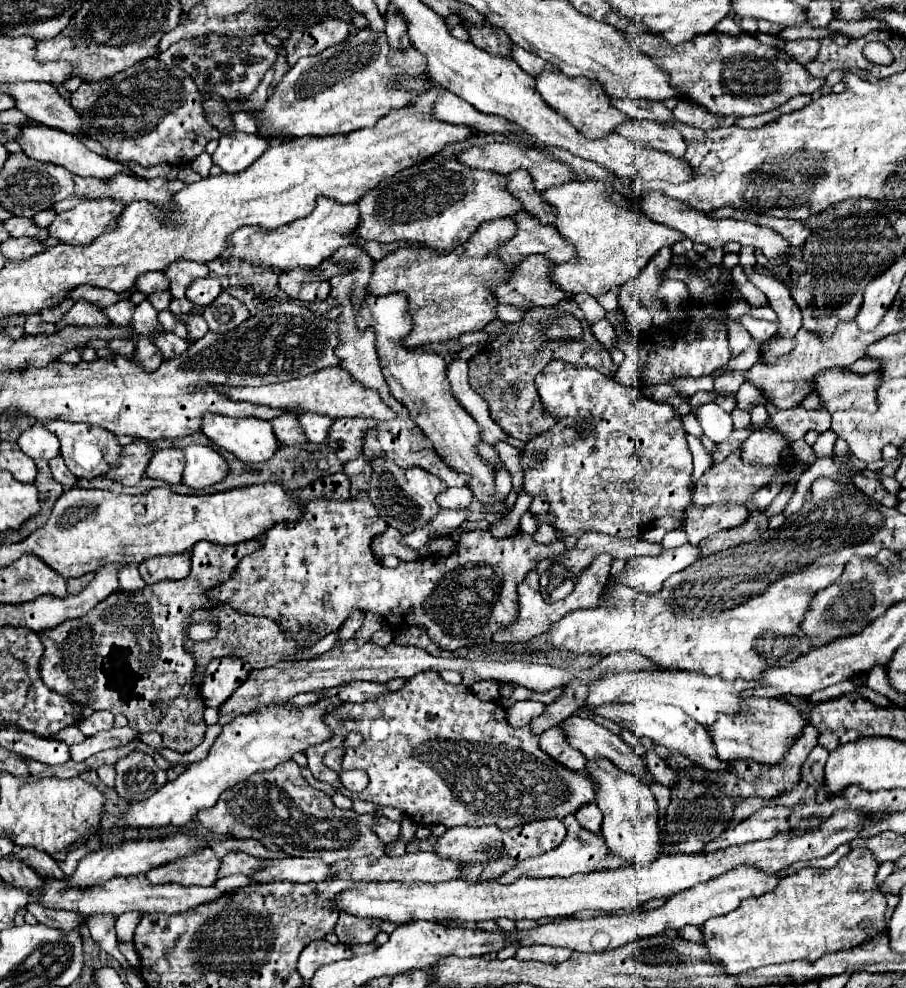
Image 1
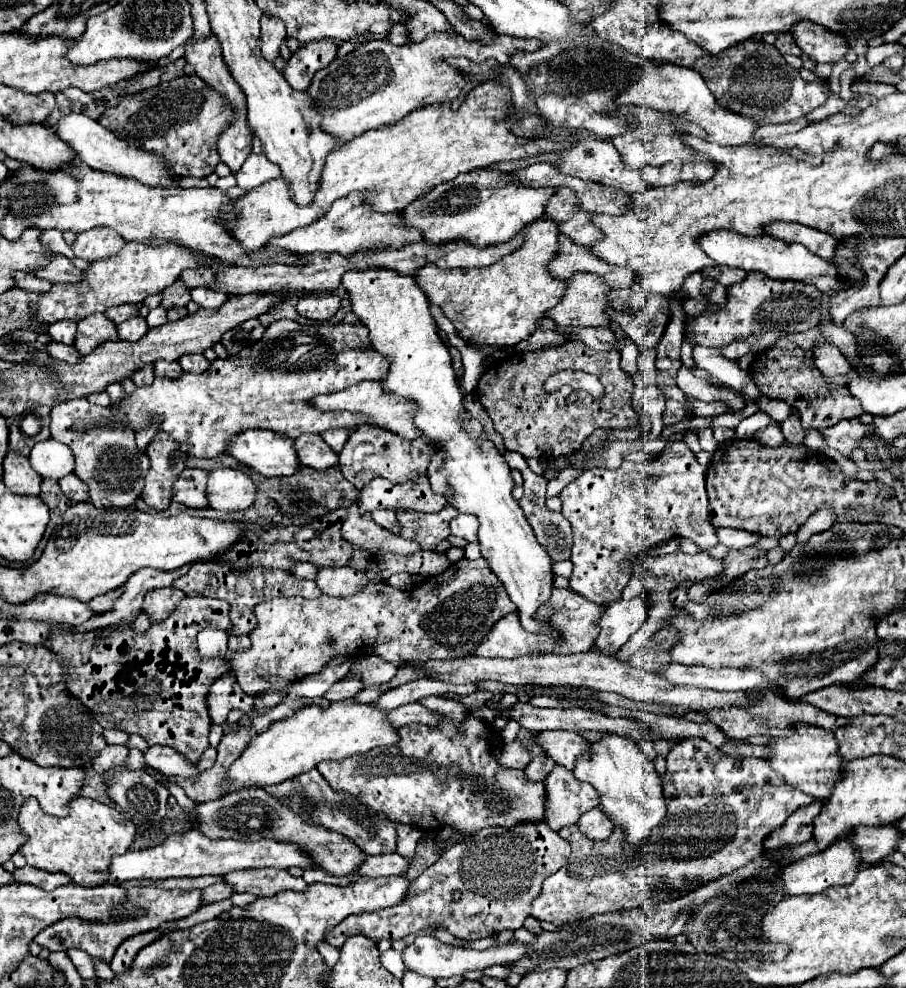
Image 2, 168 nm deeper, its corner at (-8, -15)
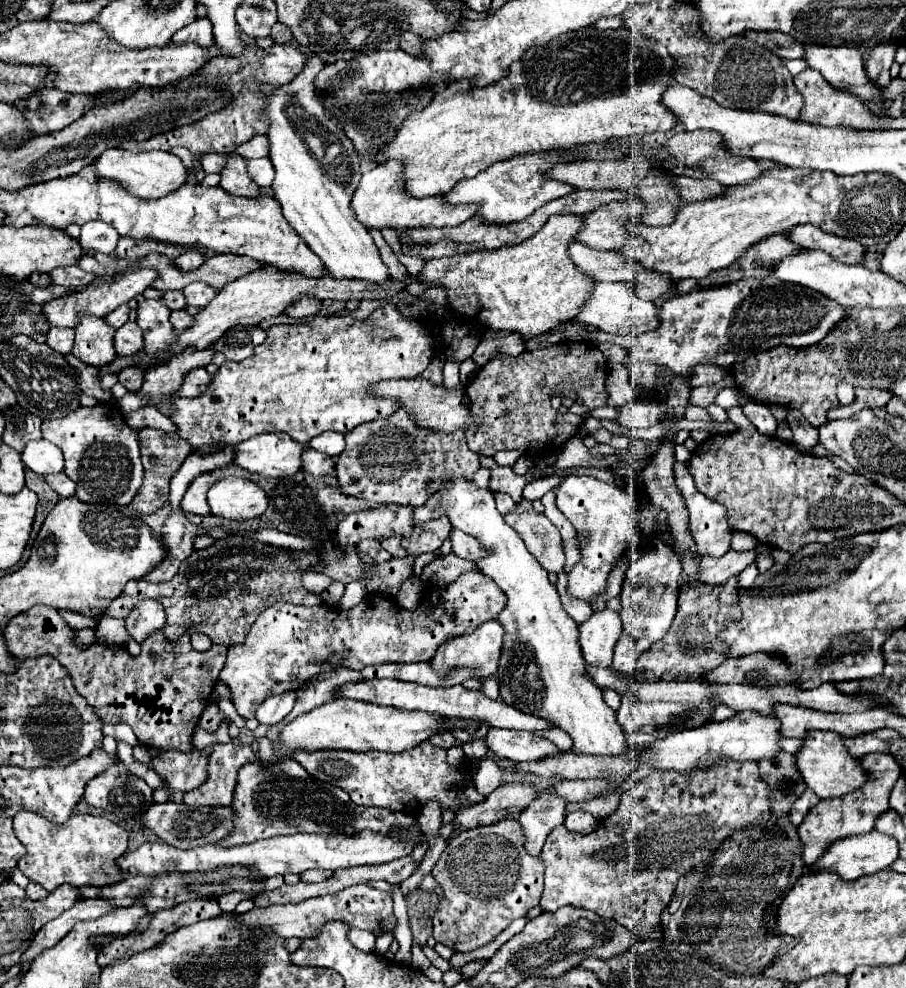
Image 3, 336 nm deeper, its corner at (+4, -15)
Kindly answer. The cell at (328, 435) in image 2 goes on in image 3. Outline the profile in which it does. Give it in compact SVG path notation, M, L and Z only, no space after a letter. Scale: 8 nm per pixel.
M321 433L321 435L317 435L317 437L313 437L311 441L309 441L309 447L313 447L315 451L321 451L321 453L325 453L325 455L331 455L331 457L337 457L337 455L341 455L341 451L345 449L345 439L343 439L343 435L341 433Z

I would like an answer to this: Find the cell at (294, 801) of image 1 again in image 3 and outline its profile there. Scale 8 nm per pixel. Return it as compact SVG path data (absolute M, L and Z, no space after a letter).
M153 803L143 815L141 823L151 829L163 843L169 843L177 849L193 849L207 843L217 843L233 831L233 807L189 807L185 803Z

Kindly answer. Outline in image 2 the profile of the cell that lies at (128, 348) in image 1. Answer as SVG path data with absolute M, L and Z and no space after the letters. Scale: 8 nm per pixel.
M147 365L147 367L143 367L143 369L137 369L137 373L131 375L131 381L133 381L137 387L151 383L151 381L153 381L153 365Z

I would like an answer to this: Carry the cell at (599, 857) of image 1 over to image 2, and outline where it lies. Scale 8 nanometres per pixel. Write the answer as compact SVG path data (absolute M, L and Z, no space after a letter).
M685 739L685 743L675 743L667 755L667 765L671 765L671 781L665 781L663 795L669 803L669 811L665 823L653 829L647 845L639 849L625 845L621 829L615 829L605 841L587 839L575 825L563 827L559 831L559 835L563 835L571 845L571 857L565 867L545 879L541 895L533 899L531 915L535 919L563 925L575 921L579 915L595 915L621 907L637 907L657 897L657 891L663 891L663 885L671 885L671 889L679 895L679 889L683 893L683 881L687 879L701 879L703 883L719 879L761 855L763 839L771 831L781 827L781 823L785 823L785 819L799 807L815 803L811 795L805 795L803 791L785 785L781 779L775 777L775 773L767 773L765 759L731 757L721 753L705 739Z

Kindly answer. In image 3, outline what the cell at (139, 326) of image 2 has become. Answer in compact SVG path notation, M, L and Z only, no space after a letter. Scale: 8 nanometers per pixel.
M127 321L123 327L115 333L115 349L117 355L135 355L143 349L143 333L137 323Z

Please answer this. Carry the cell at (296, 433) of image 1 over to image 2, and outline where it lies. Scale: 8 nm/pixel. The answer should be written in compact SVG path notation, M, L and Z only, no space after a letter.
M311 433L299 435L295 439L295 453L301 465L313 469L329 469L337 465L337 455L325 445L321 435L311 435Z

